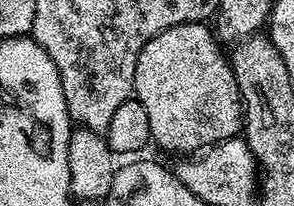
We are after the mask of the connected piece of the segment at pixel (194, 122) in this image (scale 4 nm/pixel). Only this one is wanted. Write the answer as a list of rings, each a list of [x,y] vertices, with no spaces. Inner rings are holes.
[[[201,21],[180,23],[176,27],[168,27],[160,31],[140,51],[140,59],[136,63],[133,96],[148,111],[148,127],[153,144],[178,155],[194,155],[205,151],[211,145],[219,145],[229,137],[237,137],[243,132],[242,96],[230,68],[229,60],[223,55],[215,30]]]

